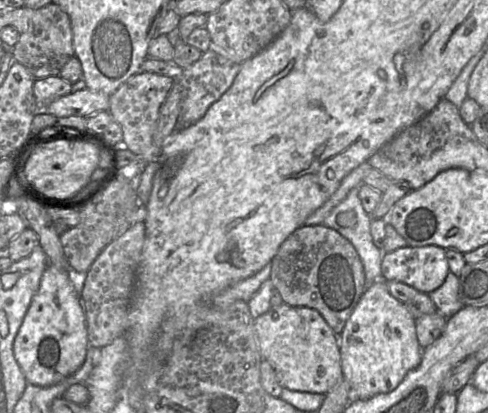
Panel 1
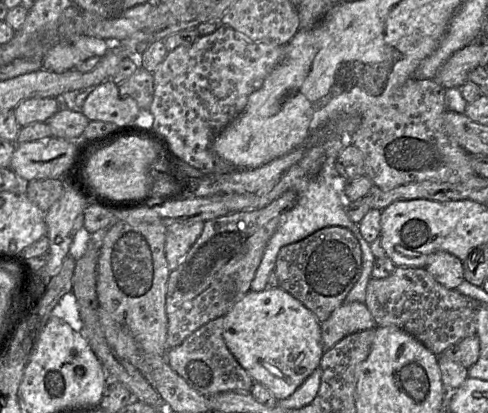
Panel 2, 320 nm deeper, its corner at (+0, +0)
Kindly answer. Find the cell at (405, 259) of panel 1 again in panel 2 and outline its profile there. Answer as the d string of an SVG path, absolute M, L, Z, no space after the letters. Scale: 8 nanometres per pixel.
M446 251L430 255L425 269L447 289L456 289L465 280L463 261Z

